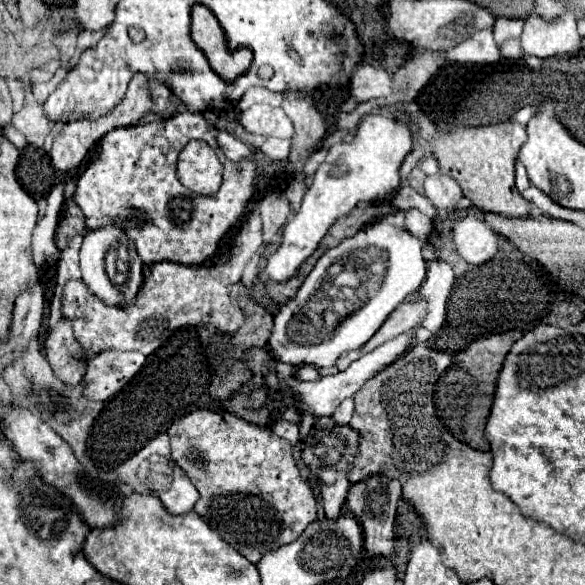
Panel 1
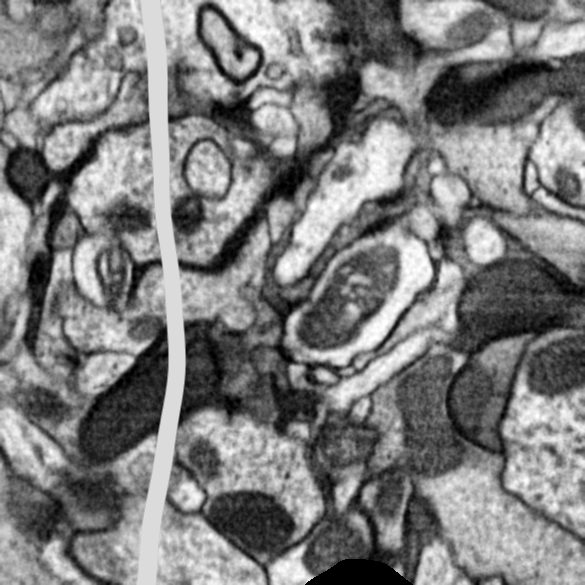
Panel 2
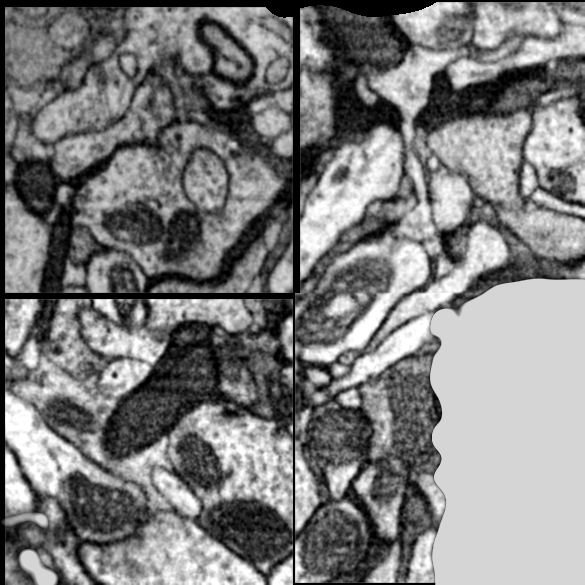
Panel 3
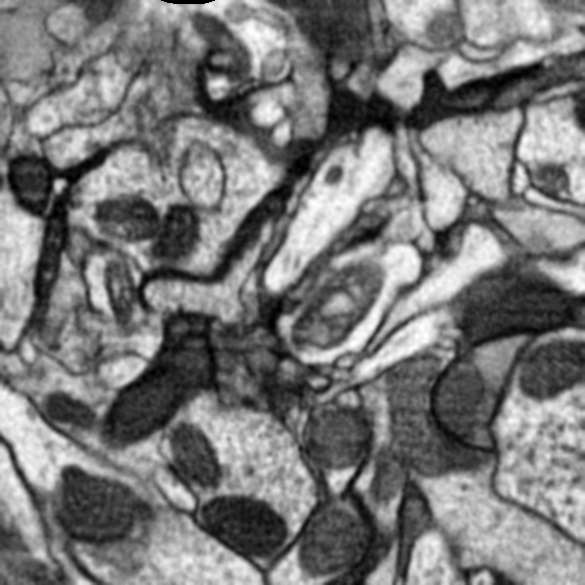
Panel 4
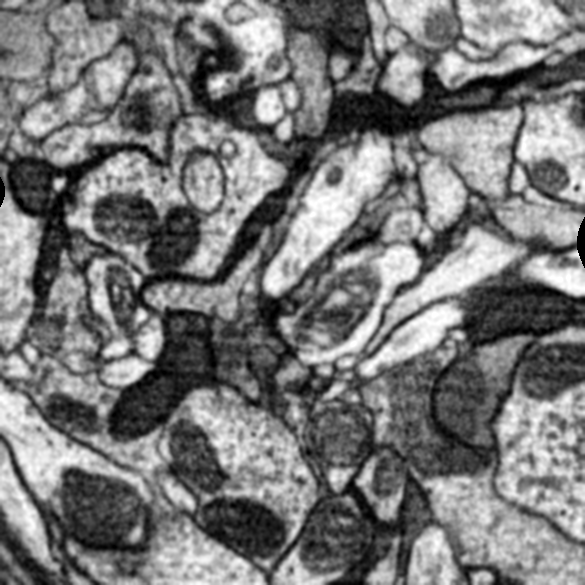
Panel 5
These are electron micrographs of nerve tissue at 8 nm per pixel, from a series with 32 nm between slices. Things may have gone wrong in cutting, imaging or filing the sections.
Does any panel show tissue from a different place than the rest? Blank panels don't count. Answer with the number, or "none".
none

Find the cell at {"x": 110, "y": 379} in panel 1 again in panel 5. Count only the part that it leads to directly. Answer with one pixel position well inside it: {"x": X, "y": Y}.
{"x": 121, "y": 374}

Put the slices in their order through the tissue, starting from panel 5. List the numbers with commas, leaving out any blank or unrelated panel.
5, 4, 3, 2, 1

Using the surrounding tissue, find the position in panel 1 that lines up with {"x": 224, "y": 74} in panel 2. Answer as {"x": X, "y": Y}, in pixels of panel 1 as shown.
{"x": 216, "y": 74}

